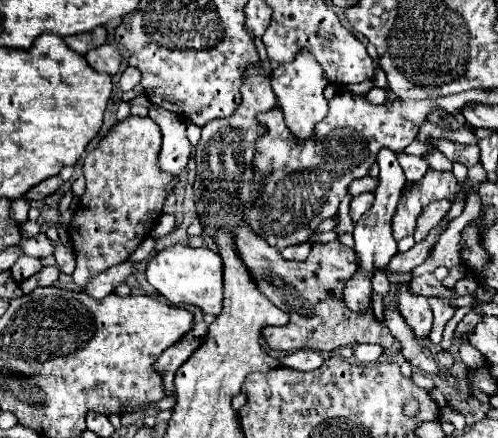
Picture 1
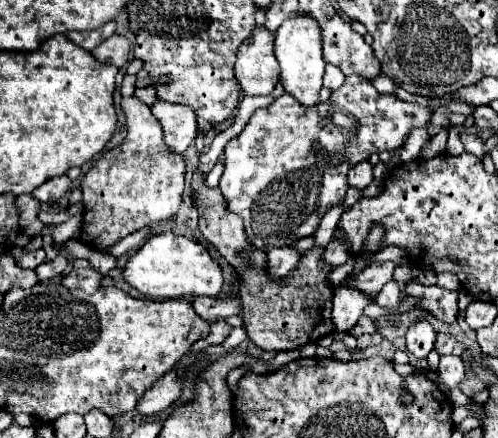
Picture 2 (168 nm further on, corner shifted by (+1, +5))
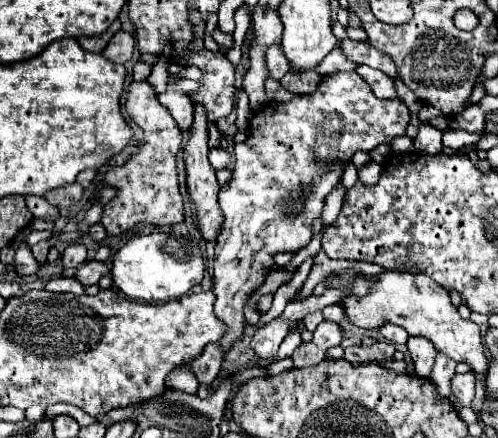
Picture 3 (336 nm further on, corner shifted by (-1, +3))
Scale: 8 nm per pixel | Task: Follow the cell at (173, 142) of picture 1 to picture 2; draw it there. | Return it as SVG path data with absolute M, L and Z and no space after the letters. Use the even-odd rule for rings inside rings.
M157 100L151 106L151 112L163 126L165 144L169 146L169 150L183 154L193 144L195 134L197 134L195 112L189 106L171 104L171 102L163 102L163 100Z

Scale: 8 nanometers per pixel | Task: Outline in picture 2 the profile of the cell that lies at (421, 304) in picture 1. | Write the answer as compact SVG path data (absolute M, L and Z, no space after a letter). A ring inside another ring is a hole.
M417 320L407 330L407 348L409 348L409 352L417 358L425 358L435 344L435 336L437 334L427 320Z

